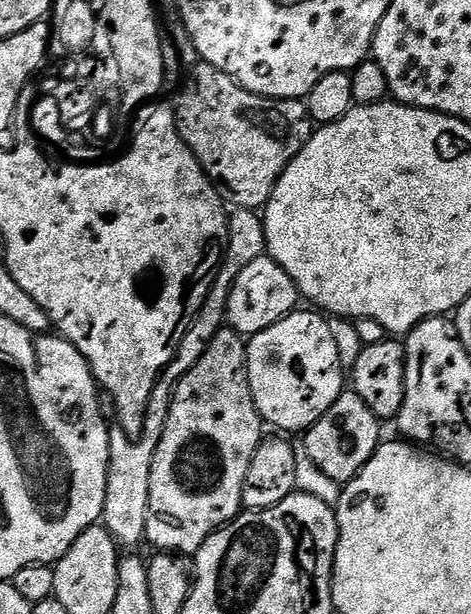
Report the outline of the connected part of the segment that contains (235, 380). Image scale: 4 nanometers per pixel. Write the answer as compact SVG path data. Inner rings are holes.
M223 326L218 331L216 338L212 338L209 350L204 354L204 358L200 358L200 362L196 362L196 366L192 366L192 370L188 370L188 374L184 374L184 378L178 383L178 388L174 391L174 401L170 407L168 414L168 422L164 426L164 434L160 438L160 446L156 446L156 454L152 458L152 482L150 483L150 493L148 494L148 526L146 527L146 540L155 544L155 549L164 552L176 552L179 554L196 554L200 550L200 546L204 546L204 542L217 532L218 529L229 524L235 516L243 511L242 491L244 490L244 478L248 474L248 466L252 462L252 458L256 454L258 445L264 439L264 421L258 415L254 399L252 398L252 390L248 386L248 374L246 373L246 345L247 341L244 337L235 332L229 326Z

